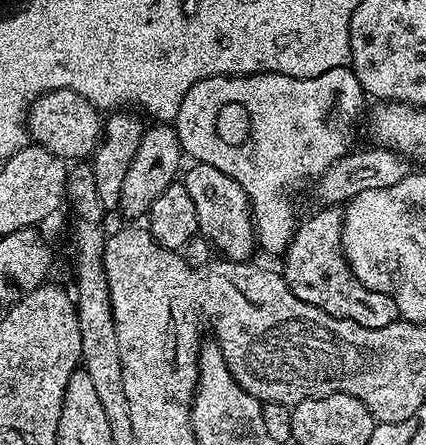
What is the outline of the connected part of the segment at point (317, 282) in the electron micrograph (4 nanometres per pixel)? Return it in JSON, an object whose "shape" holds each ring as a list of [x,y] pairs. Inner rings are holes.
{"shape":[[[325,205],[317,210],[321,211],[306,219],[304,216],[298,222],[283,256],[283,274],[291,293],[295,293],[299,301],[307,301],[307,305],[315,305],[315,309],[336,319],[355,321],[355,325],[363,325],[363,329],[383,329],[398,322],[395,301],[375,289],[367,289],[345,259],[345,249],[341,245],[341,228],[345,225],[342,208]]]}

